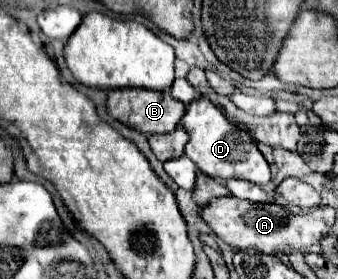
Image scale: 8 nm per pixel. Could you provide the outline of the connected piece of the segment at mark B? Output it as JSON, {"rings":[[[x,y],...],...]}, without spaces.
{"rings":[[[114,89],[108,93],[108,103],[106,103],[108,115],[118,119],[120,123],[128,125],[130,129],[136,129],[144,135],[154,135],[154,133],[170,133],[178,127],[186,107],[170,97],[168,91],[150,91],[150,89]]]}

